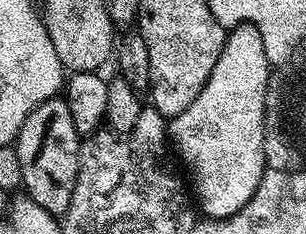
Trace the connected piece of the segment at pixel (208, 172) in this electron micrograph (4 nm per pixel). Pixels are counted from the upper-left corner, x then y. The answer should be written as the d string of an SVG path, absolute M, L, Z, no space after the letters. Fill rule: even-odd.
M241 22L233 27L226 35L220 60L216 60L216 68L212 68L196 100L192 100L192 104L188 104L184 112L169 119L169 141L173 149L174 146L178 149L178 154L182 157L187 172L190 173L189 185L192 187L197 209L201 213L203 210L206 218L227 218L240 212L240 208L244 208L244 204L252 200L262 175L268 169L264 160L264 116L265 88L269 82L271 69L265 48L260 32L251 22Z

